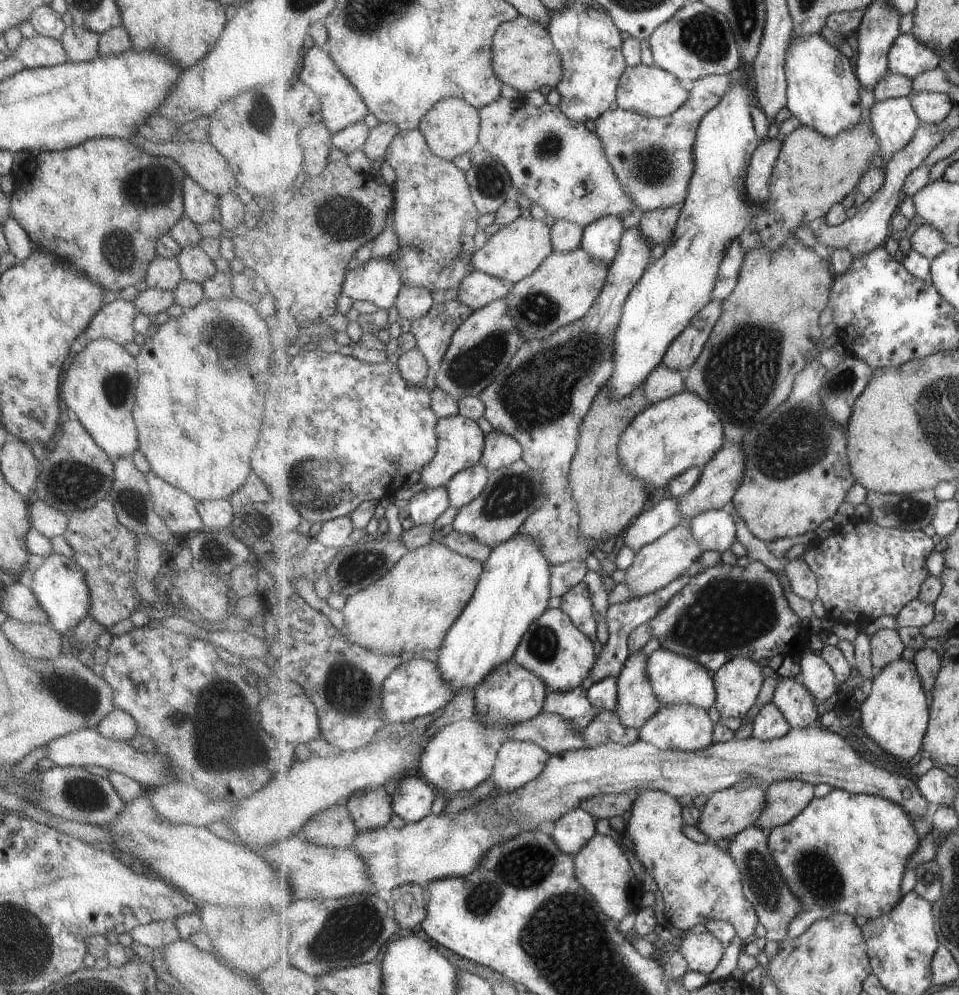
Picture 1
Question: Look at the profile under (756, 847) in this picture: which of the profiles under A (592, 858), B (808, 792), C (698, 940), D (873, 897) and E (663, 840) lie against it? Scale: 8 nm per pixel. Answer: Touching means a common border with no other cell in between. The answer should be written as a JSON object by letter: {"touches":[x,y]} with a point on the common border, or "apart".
{"A":"apart","B":{"touches":[762,828]},"C":"apart","D":{"touches":[786,883]},"E":{"touches":[744,884]}}

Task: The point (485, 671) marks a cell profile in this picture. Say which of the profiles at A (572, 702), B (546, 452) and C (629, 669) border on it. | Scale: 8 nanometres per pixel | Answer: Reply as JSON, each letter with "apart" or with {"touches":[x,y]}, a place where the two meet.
{"A":"apart","B":{"touches":[542,549]},"C":"apart"}

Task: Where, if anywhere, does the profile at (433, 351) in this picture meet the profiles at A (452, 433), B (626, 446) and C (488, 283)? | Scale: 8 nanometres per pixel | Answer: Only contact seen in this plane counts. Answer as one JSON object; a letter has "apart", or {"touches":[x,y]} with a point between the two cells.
{"A":"apart","B":"apart","C":{"touches":[464,304]}}

